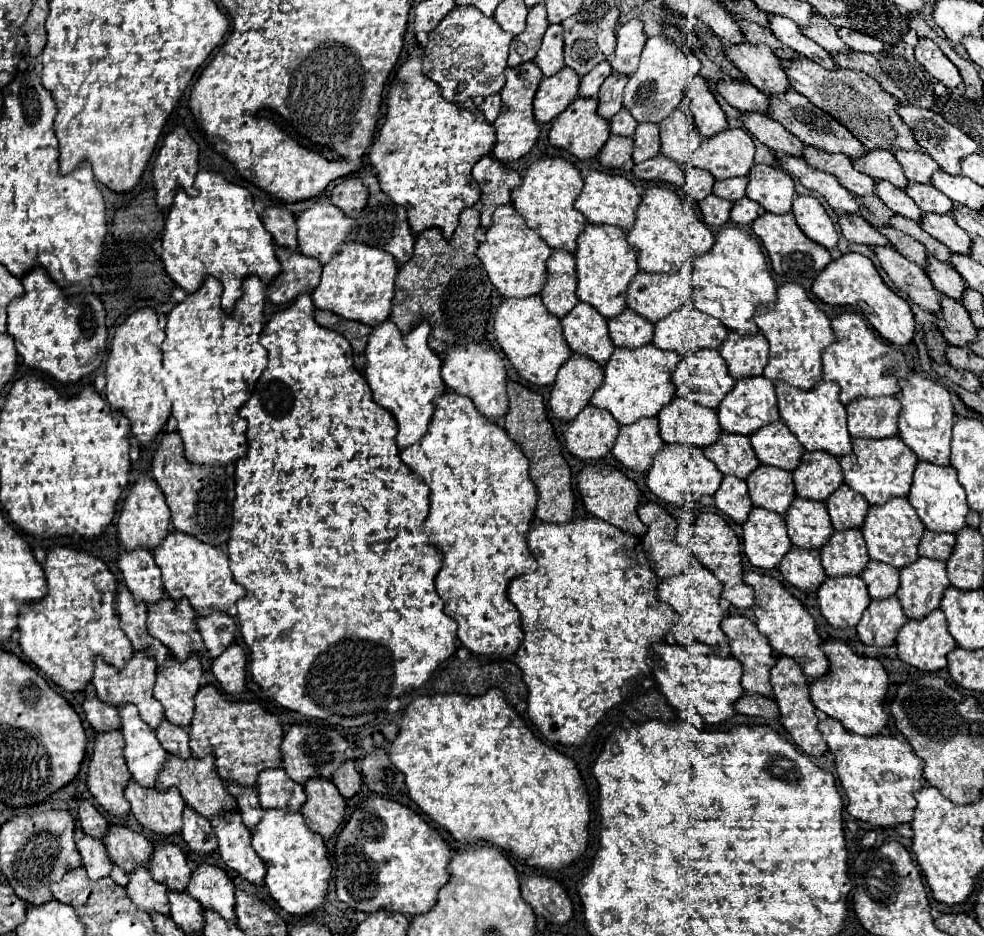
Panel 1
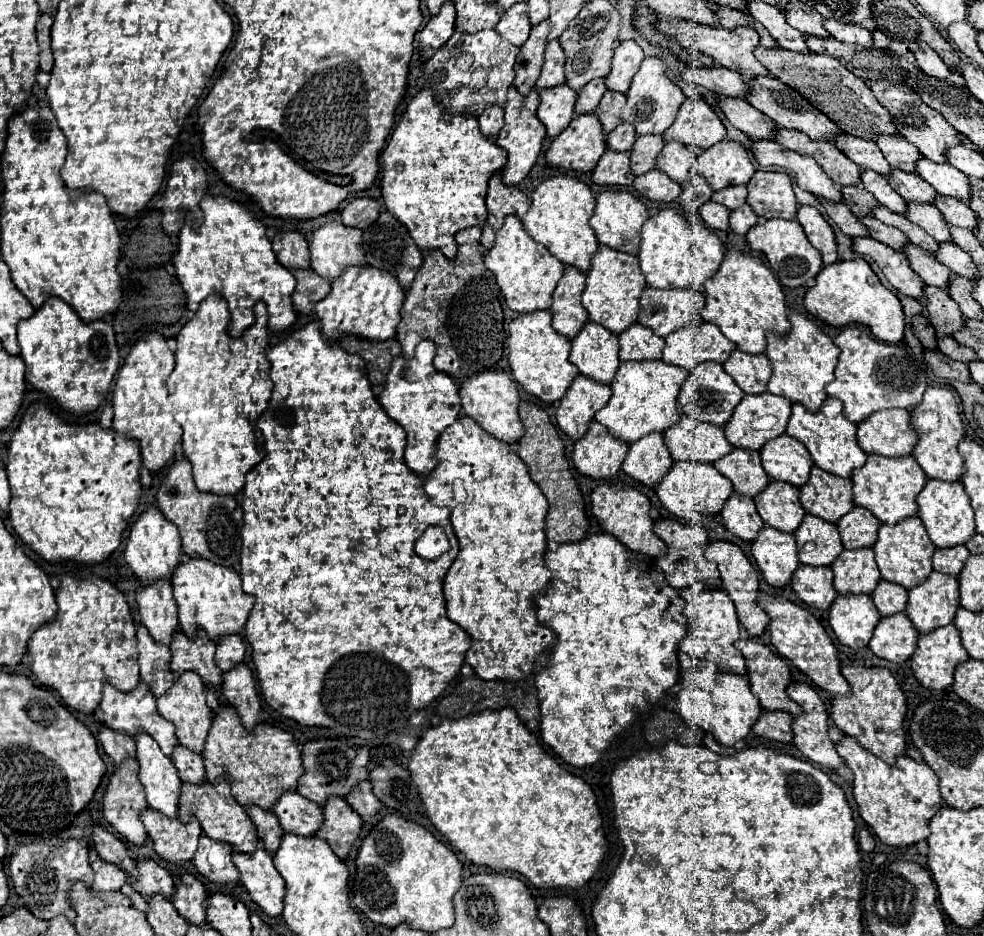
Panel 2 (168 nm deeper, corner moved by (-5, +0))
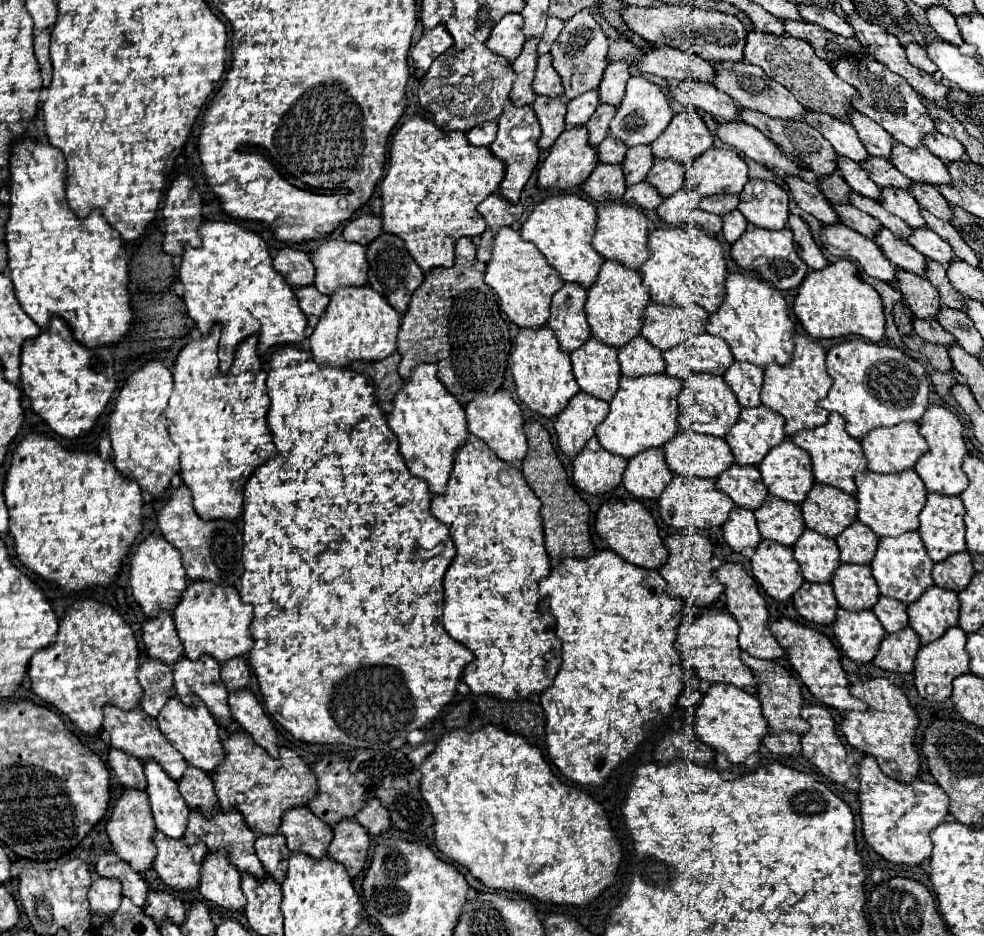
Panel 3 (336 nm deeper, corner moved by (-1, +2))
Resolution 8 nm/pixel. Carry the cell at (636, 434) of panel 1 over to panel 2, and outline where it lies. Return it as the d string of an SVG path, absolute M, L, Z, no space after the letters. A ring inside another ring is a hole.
M652 432L628 446L622 470L644 486L656 486L668 472L670 462L672 456L664 444L662 432Z

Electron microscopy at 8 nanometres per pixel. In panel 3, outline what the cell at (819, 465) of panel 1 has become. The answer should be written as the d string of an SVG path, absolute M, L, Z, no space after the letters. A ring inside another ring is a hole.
M818 482L800 508L806 526L826 538L842 534L852 522L856 522L858 512L854 496L842 494L830 486L818 486Z

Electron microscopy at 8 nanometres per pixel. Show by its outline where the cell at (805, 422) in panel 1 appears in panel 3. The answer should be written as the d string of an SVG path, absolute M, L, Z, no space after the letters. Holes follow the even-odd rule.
M830 414L828 422L820 428L814 430L802 430L794 436L794 444L798 444L800 448L804 448L810 458L812 458L812 468L814 468L814 476L816 482L826 484L826 486L834 486L850 496L856 496L856 484L854 484L854 474L856 472L866 472L866 458L862 452L862 444L858 440L854 440L846 430L844 430L844 418L840 414Z

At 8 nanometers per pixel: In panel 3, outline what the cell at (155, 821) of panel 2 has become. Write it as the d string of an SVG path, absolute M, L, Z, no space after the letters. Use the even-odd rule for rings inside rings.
M156 832L154 844L158 856L154 860L154 870L162 882L178 892L192 892L200 886L200 866L208 854L206 844L188 846L184 840L166 838L162 832Z

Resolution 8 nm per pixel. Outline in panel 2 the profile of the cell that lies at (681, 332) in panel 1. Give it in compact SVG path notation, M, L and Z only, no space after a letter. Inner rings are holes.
M710 322L680 328L670 336L666 336L664 340L666 340L666 348L662 360L686 370L706 360L724 364L730 352L736 348L736 344L730 342L720 332L720 328Z

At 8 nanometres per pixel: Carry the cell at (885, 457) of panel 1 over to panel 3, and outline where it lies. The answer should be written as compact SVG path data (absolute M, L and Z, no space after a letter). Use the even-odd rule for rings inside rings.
M914 470L898 472L898 474L874 474L874 472L862 472L856 478L858 488L858 520L866 524L878 538L886 536L900 536L904 532L918 530L918 514L926 504L928 490L924 488L924 482Z

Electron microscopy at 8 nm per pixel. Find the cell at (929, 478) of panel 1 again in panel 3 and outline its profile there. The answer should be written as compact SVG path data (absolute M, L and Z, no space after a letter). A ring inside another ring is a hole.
M928 494L928 502L920 512L920 538L934 562L964 552L964 510L960 498Z

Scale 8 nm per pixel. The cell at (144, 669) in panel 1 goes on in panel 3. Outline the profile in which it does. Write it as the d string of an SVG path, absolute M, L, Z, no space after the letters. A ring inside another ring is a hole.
M104 706L104 730L110 734L110 746L112 748L122 750L128 756L134 756L142 762L154 760L176 782L184 776L184 770L188 768L186 760L174 750L174 746L170 746L170 742L166 742L166 738L162 738L162 732L158 730L156 720L150 718L148 714L144 714L142 708L136 708L132 712L124 712L124 710L118 710L116 706Z

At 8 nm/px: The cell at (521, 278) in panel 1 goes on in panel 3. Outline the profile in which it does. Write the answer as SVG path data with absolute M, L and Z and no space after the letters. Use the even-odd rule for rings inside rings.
M506 226L502 228L496 238L494 238L494 252L492 252L492 260L486 266L486 284L498 294L500 302L502 302L502 310L506 312L506 316L520 328L542 328L550 316L550 302L552 296L560 290L560 286L564 284L562 278L558 276L558 272L548 266L544 254L540 254L540 250L522 240L520 232Z

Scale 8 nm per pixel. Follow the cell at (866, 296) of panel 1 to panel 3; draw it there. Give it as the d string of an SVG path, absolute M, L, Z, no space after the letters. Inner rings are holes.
M838 260L824 270L808 272L794 300L794 314L814 340L842 338L850 334L862 336L870 342L884 340L886 322L882 300L878 292L858 276L858 268L850 260Z

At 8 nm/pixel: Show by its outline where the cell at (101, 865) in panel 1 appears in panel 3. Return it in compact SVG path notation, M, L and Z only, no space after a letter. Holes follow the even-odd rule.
M96 876L90 892L88 892L88 902L90 902L90 912L100 914L100 916L112 916L118 906L120 906L122 894L118 890L118 882L110 882L108 878Z

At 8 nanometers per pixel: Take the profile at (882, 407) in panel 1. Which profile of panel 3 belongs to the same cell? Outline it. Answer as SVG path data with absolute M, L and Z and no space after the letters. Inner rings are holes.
M914 422L872 430L866 438L862 438L862 446L868 460L868 470L878 474L912 470L920 456L928 452L928 444Z

